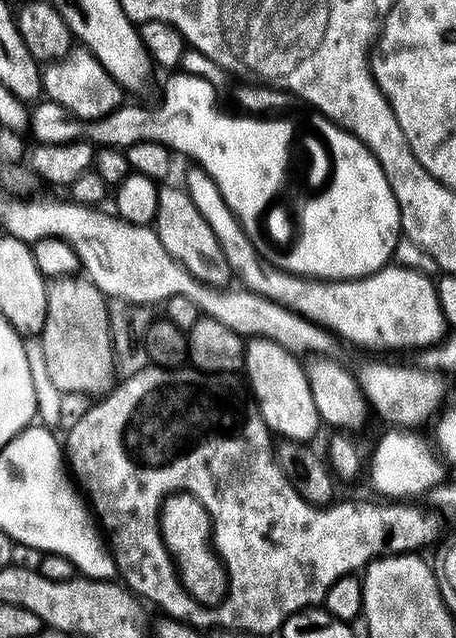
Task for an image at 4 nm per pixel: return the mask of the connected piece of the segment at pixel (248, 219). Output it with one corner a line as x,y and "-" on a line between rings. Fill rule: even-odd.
176,71
171,74
172,77
164,85
164,94
160,97
160,106
156,110
143,109
140,105
121,104
119,109
113,113
100,117
97,121
83,121
82,118
76,117
70,111
66,111
66,107
62,107
58,103
47,99
41,99
31,106
28,115
27,132
32,133
32,137
36,145
46,144
70,144
71,141
84,141
91,143
96,147
107,147
109,149
124,149
125,147
142,143
143,141
156,141
158,144
167,146
168,149
177,153
185,153
188,157
193,157
195,164
201,169
205,169
214,179
214,183
218,183
218,191
222,191
222,195
226,199
226,203
234,211
234,215
242,223
244,234
250,239
250,243
254,243
254,247
261,255
270,263
274,263
280,269
285,269
287,273
299,273
302,277
314,277
317,279
355,279
358,277
366,277
370,273
377,273
379,269
385,268
393,260
393,253
396,249
396,243
401,236
400,212
398,211
398,203
394,199
394,195
390,191
390,183
386,183
386,175
382,175
382,167
378,167
378,163
374,159
374,155
365,147
358,138
352,137
344,129
339,129
332,121
326,117
317,116
313,121
312,133
320,140
304,141
300,145
300,153
296,150
296,145
292,142
292,125
288,119
261,119
256,115
239,115
240,117
220,117
216,118
216,105
212,102
212,85
204,77
195,77
192,73
184,73
185,71
-
328,121
328,133
332,133
332,177
324,185
316,185
317,178
320,177
320,158
326,155
326,142
323,141
324,125
-
300,165
300,177
296,177
293,181
288,181
296,173
296,168

